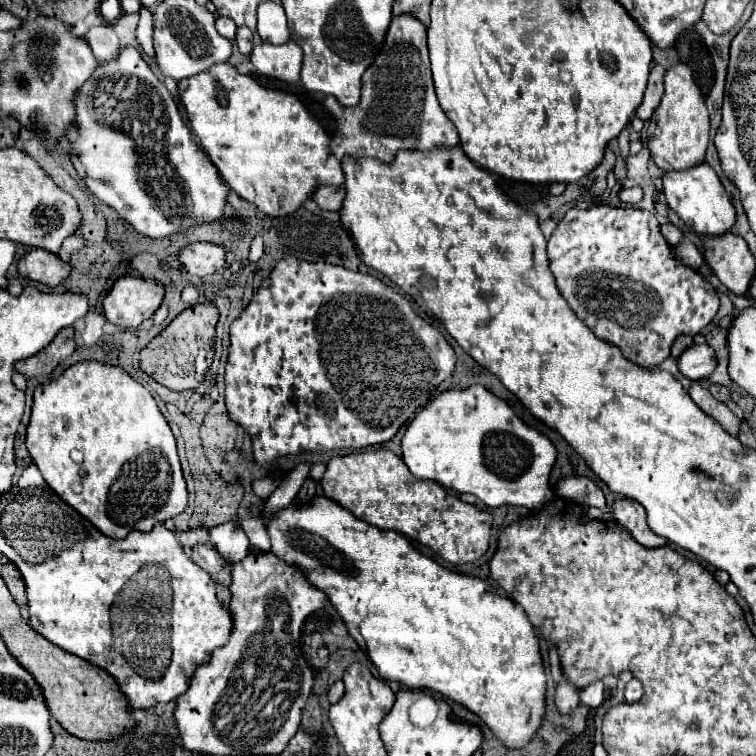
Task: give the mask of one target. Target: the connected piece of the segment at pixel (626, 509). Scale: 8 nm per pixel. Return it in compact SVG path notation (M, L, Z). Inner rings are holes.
M621 498L617 502L613 502L613 514L615 514L615 520L631 534L631 538L635 542L639 542L641 546L647 546L647 548L659 548L659 546L665 546L667 544L667 538L663 536L657 536L655 532L651 532L651 528L647 526L647 516L645 516L645 510L635 502L635 500L629 500L629 498Z

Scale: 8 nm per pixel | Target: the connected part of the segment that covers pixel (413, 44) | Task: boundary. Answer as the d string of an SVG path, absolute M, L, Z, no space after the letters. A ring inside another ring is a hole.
M411 16L393 18L381 54L363 74L361 102L353 108L345 108L333 96L325 96L323 106L337 122L331 138L331 154L325 164L323 182L329 186L341 186L345 180L341 170L343 156L371 156L391 162L397 150L431 150L439 144L459 144L457 130L441 110L435 96L427 52L427 30L417 18Z

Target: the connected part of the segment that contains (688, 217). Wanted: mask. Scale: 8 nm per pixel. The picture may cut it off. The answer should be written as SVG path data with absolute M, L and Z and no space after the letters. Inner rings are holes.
M707 164L693 166L693 170L685 170L677 174L665 174L663 192L669 202L669 208L673 208L683 220L683 224L699 236L723 236L727 230L733 228L737 220L735 206L731 204L717 174Z

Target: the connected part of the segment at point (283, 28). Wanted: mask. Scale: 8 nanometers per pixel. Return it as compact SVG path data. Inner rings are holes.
M261 2L257 10L257 32L269 44L283 44L289 40L289 26L285 10L277 2Z

